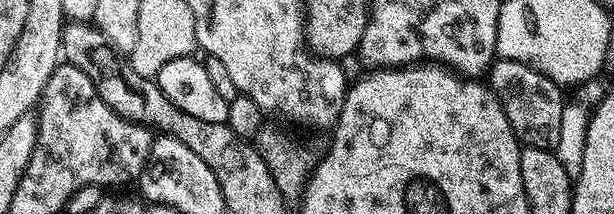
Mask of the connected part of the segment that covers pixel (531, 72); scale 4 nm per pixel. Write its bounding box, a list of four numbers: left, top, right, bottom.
[488,59,564,149]

